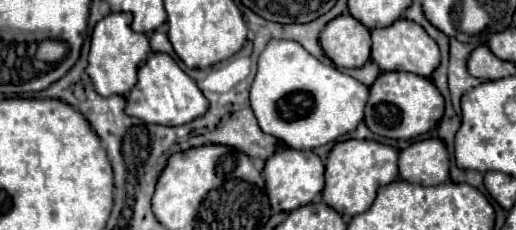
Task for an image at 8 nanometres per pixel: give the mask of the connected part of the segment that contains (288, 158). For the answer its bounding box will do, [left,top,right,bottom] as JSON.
[263,148,325,212]

